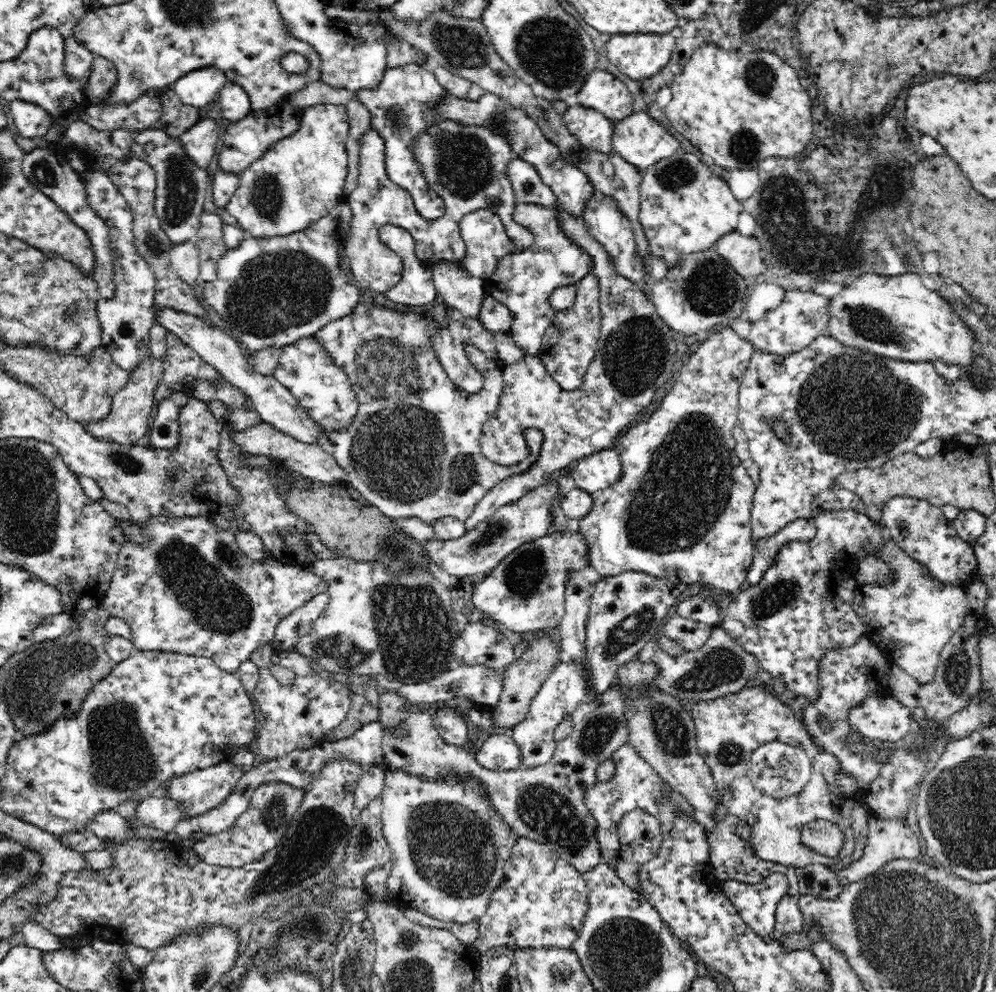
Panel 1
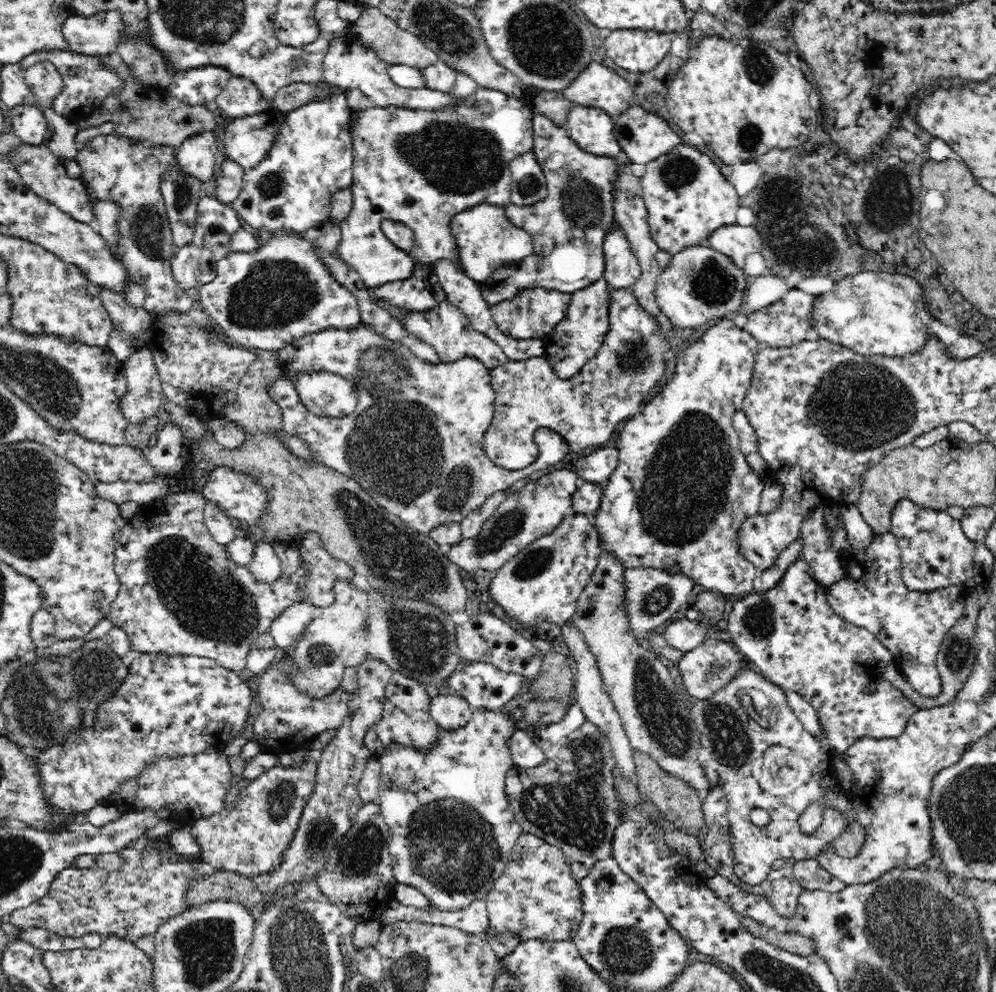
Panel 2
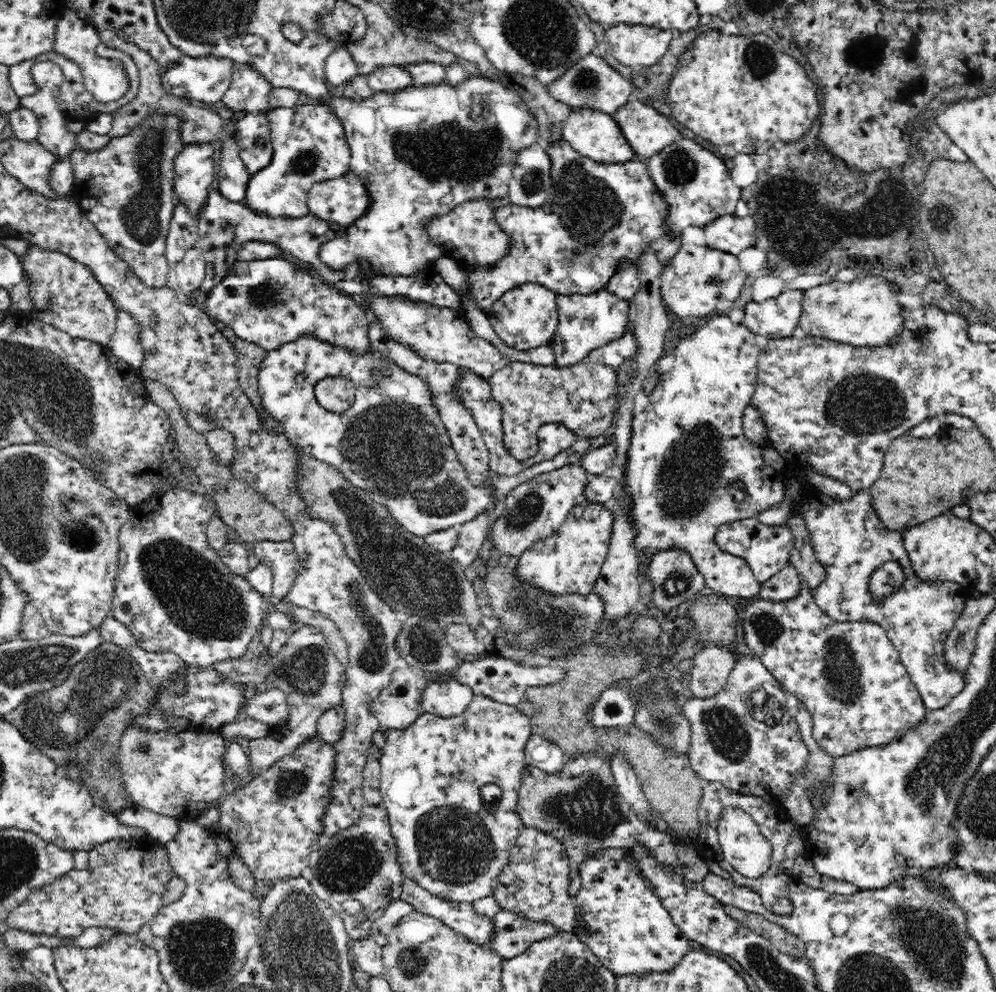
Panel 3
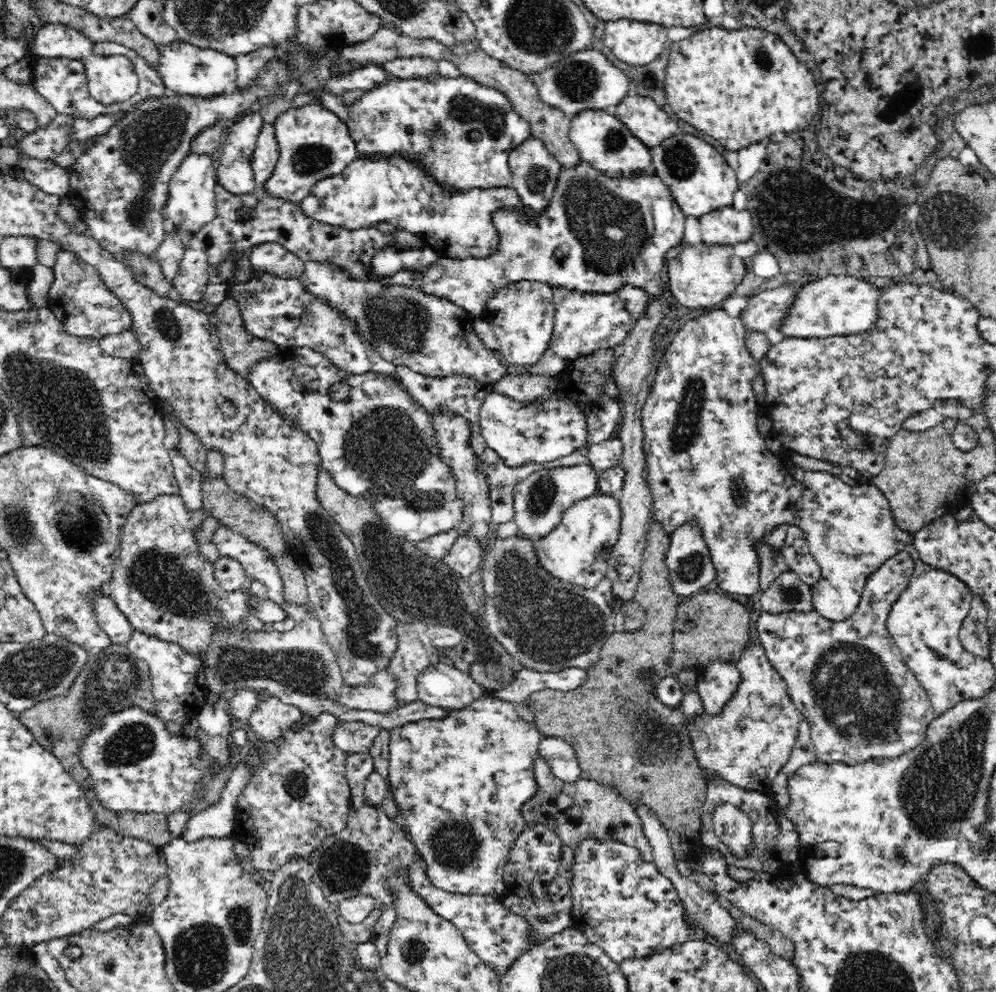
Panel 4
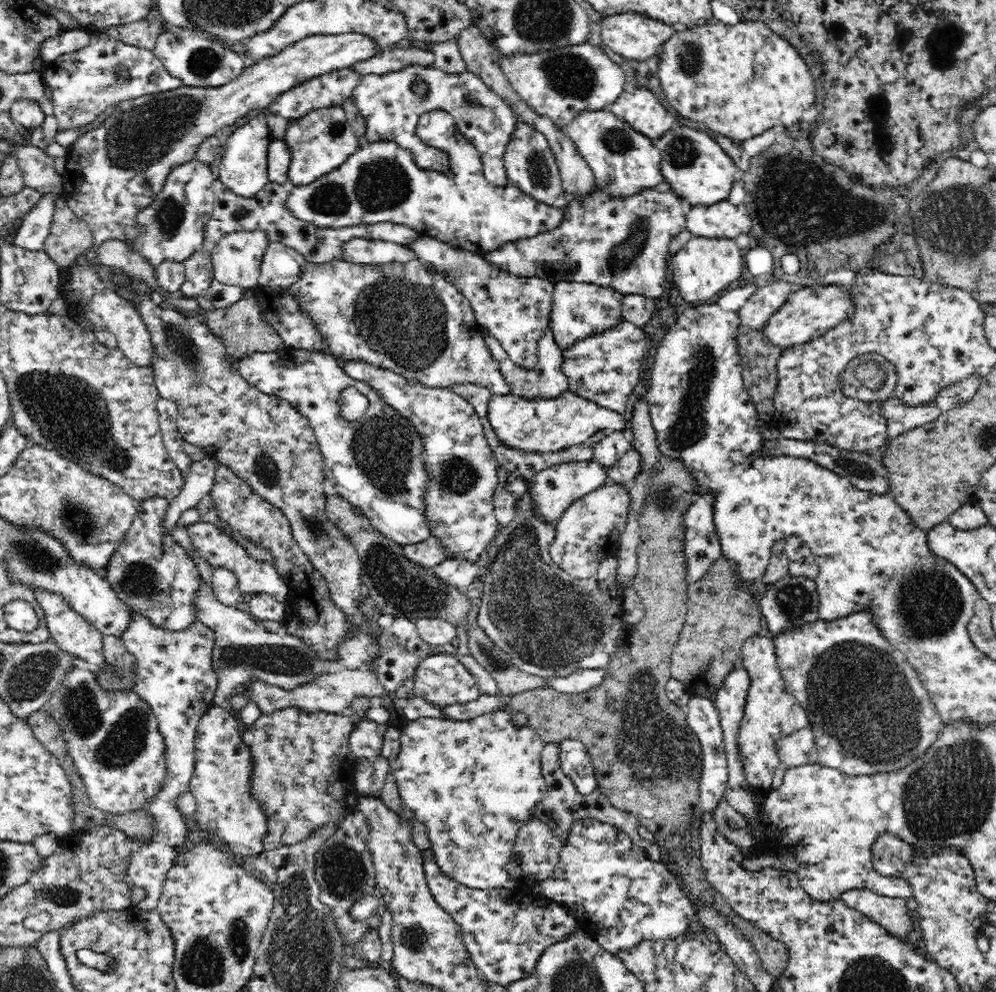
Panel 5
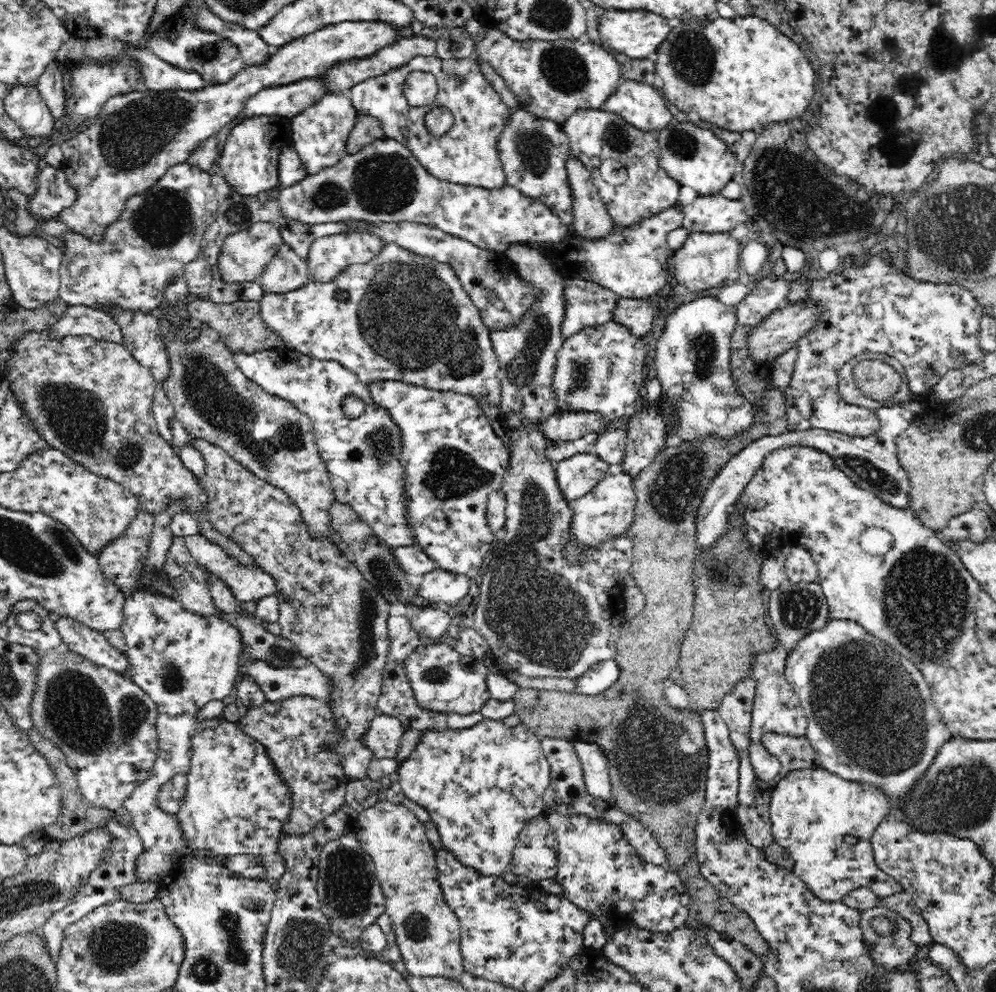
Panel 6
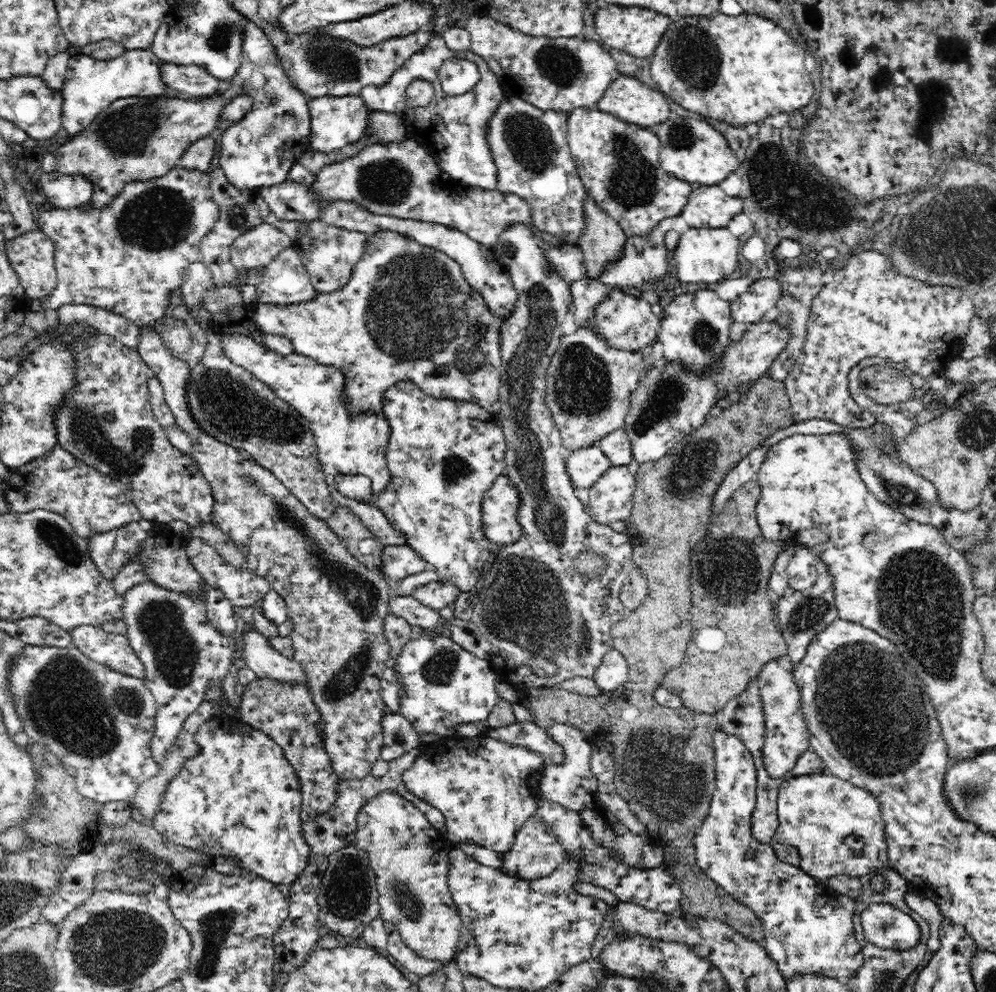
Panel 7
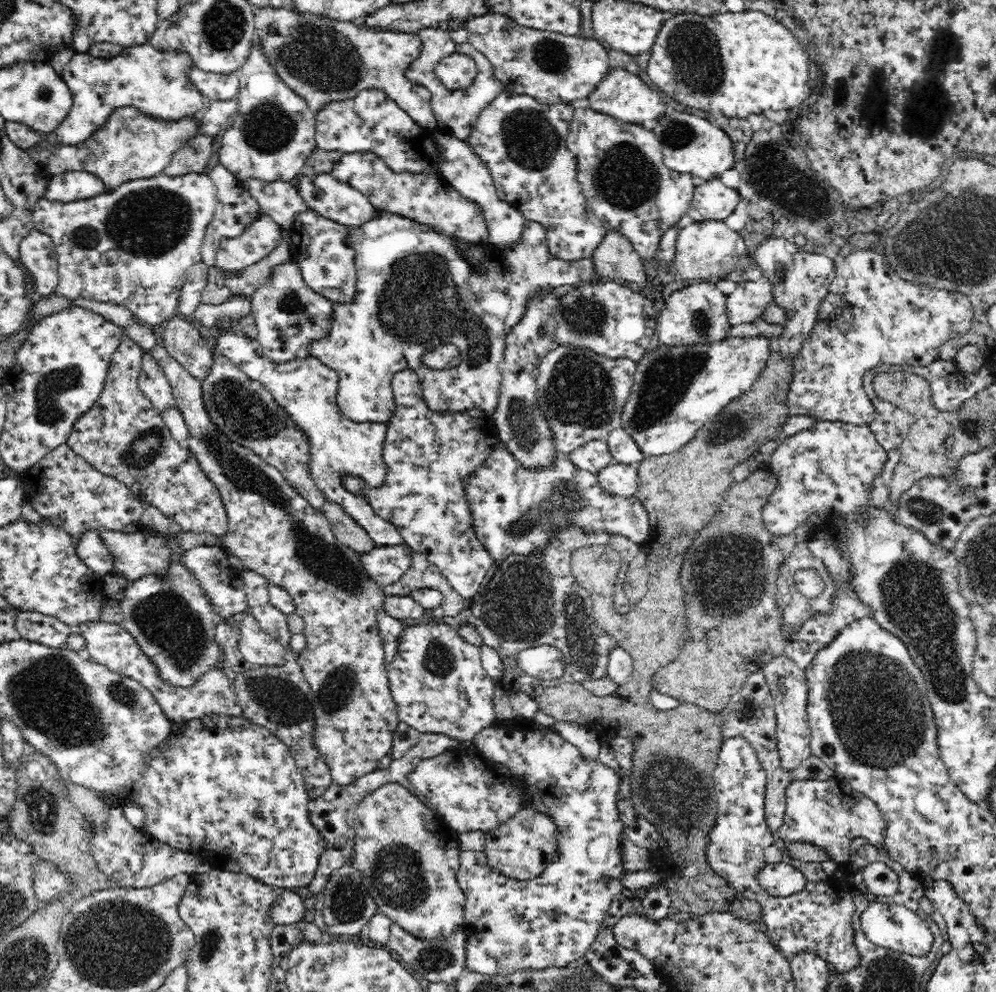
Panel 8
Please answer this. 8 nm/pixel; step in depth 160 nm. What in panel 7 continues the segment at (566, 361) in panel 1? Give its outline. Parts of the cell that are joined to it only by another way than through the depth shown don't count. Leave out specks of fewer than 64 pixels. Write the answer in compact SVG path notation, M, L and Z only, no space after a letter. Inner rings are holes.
M584 278L578 282L569 284L572 296L572 307L574 312L575 325L577 327L587 327L594 314L593 308L598 301L605 299L612 289L598 279Z

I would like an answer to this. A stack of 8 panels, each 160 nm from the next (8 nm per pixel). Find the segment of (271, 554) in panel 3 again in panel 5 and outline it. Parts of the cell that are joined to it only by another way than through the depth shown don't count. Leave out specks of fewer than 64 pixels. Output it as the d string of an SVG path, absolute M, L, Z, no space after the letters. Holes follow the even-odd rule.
M197 522L187 528L188 536L198 554L210 563L213 568L224 568L234 574L237 580L238 591L244 595L258 595L261 593L274 597L277 601L285 602L289 597L288 586L278 576L270 562L252 560L246 551L227 534L222 534L219 528L208 522Z

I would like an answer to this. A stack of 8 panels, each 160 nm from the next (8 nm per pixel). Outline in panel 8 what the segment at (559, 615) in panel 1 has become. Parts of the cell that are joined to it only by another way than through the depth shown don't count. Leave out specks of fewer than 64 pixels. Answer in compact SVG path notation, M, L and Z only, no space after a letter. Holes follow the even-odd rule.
M612 463L597 472L602 489L608 493L632 496L638 491L638 475L635 464Z

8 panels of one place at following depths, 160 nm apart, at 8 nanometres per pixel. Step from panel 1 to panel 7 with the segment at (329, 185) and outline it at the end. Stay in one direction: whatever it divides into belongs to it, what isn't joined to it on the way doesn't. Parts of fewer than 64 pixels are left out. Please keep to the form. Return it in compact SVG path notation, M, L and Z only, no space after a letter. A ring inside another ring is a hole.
M362 95L358 96L322 96L318 99L309 99L312 128L310 128L310 148L322 152L340 150L344 146L362 142L370 136L370 110Z

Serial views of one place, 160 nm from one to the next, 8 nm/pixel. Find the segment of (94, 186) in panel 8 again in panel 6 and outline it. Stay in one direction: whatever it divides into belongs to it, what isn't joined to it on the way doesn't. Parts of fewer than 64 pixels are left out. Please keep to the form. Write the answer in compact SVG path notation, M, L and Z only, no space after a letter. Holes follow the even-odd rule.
M46 165L36 178L37 191L30 196L28 211L38 220L50 220L78 200L78 187L70 184L66 173L60 168Z

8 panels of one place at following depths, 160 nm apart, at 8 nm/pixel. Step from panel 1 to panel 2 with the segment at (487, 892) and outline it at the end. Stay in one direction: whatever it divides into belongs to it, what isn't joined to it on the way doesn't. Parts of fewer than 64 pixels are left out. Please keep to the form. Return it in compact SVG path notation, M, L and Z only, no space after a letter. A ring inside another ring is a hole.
M484 707L474 709L470 720L462 728L455 731L448 731L448 729L441 729L438 736L437 743L429 751L418 751L414 747L402 747L398 744L390 744L389 747L384 748L383 752L378 756L381 762L380 773L380 792L378 804L382 820L389 827L390 842L389 849L392 856L394 866L394 880L400 884L412 885L412 887L420 889L426 899L429 900L430 906L437 908L440 911L454 912L458 909L466 908L475 900L485 900L488 893L494 886L494 881L506 872L506 866L511 860L514 845L518 838L523 834L521 827L516 821L513 808L507 800L505 793L505 774L513 767L512 757L508 752L508 745L506 742L512 736L512 732L522 727L523 724L514 722L514 719L509 714L502 714L502 712L494 712L492 709Z

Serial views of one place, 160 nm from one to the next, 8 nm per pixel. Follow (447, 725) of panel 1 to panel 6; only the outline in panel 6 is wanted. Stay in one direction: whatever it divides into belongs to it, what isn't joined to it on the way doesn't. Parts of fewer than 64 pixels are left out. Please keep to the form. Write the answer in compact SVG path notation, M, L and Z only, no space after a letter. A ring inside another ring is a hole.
M444 638L435 644L420 644L418 645L403 662L403 670L405 677L411 684L411 695L416 701L416 704L423 711L439 712L439 714L474 714L480 713L480 708L490 700L490 692L488 692L488 674L490 669L484 663L484 660L464 656L455 648L452 648L451 641Z

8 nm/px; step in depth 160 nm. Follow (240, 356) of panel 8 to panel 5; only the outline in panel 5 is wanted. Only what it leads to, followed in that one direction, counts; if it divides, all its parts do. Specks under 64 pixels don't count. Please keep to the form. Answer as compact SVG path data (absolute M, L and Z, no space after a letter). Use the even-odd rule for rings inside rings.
M283 347L276 352L254 352L236 360L240 375L262 393L278 395L304 415L316 437L319 450L325 462L325 477L336 487L336 494L347 500L368 519L368 522L388 540L402 546L428 540L431 536L423 511L423 490L427 474L423 470L422 443L417 432L405 418L392 407L384 404L374 390L365 382L351 378L342 362L334 356L318 351L308 351ZM346 388L354 388L368 397L369 406L362 418L356 422L346 420L338 406L340 393Z

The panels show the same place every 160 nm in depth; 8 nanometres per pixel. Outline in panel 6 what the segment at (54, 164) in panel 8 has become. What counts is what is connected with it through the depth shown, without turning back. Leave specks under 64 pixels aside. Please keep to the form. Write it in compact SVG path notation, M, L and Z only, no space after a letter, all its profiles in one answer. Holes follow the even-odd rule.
M382 20L344 21L327 24L312 34L307 34L298 40L293 40L278 48L278 51L268 58L264 66L245 66L236 76L224 84L207 85L202 90L188 92L178 91L132 91L128 94L109 98L98 117L92 120L90 126L59 145L63 152L61 169L66 173L68 181L78 187L78 200L74 206L65 208L55 214L68 229L98 240L103 237L103 230L113 223L123 209L125 200L134 193L144 192L156 184L164 173L175 164L184 163L187 156L203 140L214 137L226 124L240 116L246 101L257 92L268 87L287 85L300 79L312 79L319 76L336 61L347 61L350 57L367 57L379 48L396 42L398 38L408 34L398 25Z

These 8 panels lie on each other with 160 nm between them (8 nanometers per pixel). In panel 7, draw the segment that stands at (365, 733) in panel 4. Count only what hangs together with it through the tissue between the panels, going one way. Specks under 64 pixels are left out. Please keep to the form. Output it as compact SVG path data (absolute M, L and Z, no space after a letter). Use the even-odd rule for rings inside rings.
M388 714L382 720L384 746L381 759L386 762L400 758L409 750L420 746L420 733L414 730L412 723L400 714Z

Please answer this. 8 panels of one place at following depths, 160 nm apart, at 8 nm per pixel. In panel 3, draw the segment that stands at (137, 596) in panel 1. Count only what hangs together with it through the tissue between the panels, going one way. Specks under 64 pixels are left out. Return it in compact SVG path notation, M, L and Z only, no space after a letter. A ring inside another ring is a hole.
M176 487L171 491L166 491L160 495L152 495L148 500L137 506L133 506L130 511L128 522L123 524L119 530L119 559L117 568L116 588L113 594L112 617L116 621L126 625L135 638L135 644L146 651L166 651L178 655L185 663L197 664L197 666L213 666L218 661L226 659L239 659L246 654L248 648L255 644L258 632L266 624L267 616L279 608L278 601L272 595L262 595L256 591L244 576L234 574L222 562L219 551L214 550L207 539L207 526L212 516L216 513L216 507L212 507L206 497L200 493L188 491Z

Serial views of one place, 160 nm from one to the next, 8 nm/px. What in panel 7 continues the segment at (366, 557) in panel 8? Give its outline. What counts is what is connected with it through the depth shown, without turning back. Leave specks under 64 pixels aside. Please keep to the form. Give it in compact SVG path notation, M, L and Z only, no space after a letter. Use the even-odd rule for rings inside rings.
M406 543L400 546L385 545L377 570L388 580L400 580L428 568L428 563Z

